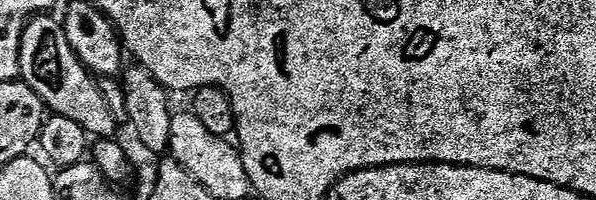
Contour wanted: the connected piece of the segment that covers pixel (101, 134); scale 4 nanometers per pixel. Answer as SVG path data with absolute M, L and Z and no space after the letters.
M54 16L32 18L24 28L24 36L20 40L20 75L40 96L51 115L59 114L68 120L76 120L85 128L87 134L98 140L110 140L120 129L120 123L114 118L112 110L101 92L99 79L87 70L86 66L72 52L72 44L68 44L65 25Z

